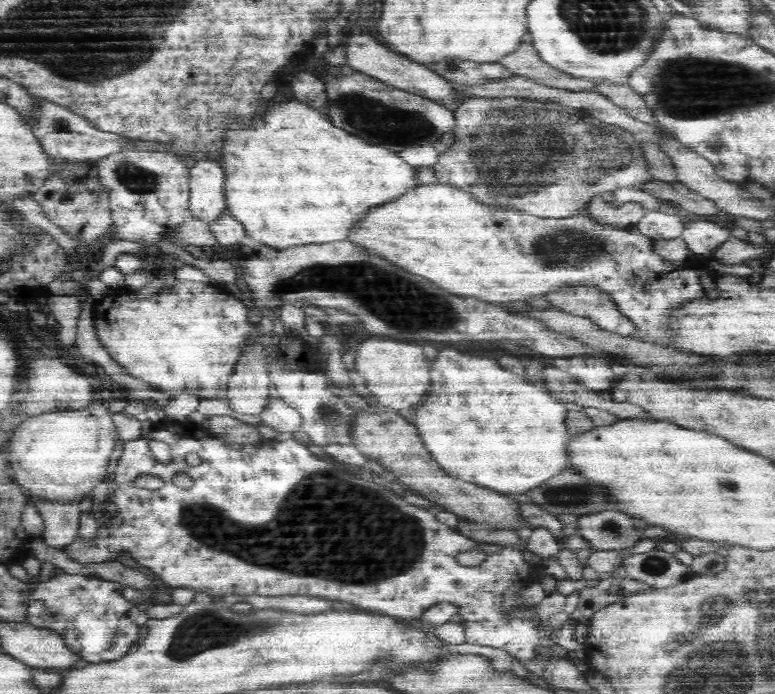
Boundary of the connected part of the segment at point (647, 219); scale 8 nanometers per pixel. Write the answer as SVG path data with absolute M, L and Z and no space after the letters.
M647 211L638 222L638 231L644 236L660 239L684 237L685 229L676 216Z

